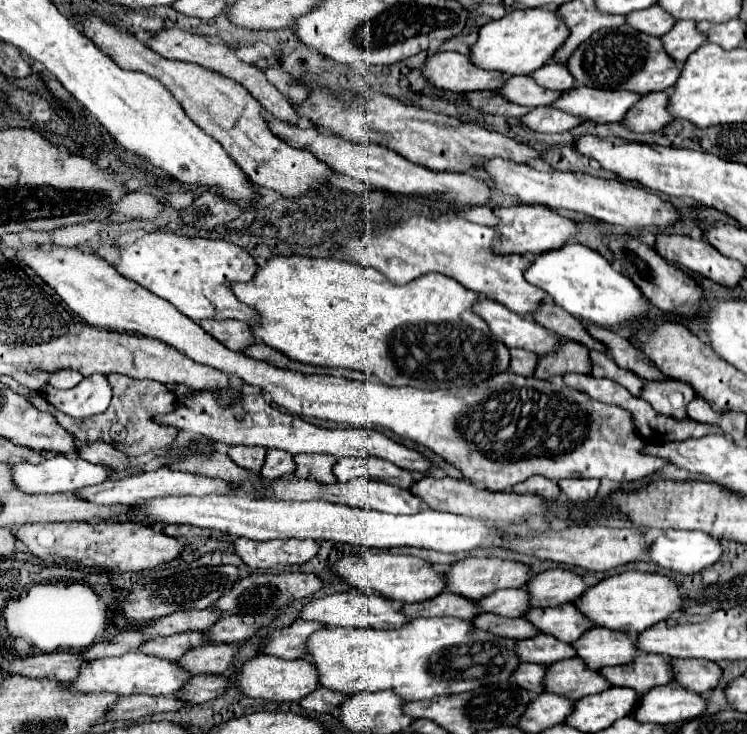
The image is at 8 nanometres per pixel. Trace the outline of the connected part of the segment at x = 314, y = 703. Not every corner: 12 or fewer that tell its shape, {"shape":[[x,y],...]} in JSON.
{"shape":[[315,688],[299,700],[311,712],[333,712],[347,696]]}

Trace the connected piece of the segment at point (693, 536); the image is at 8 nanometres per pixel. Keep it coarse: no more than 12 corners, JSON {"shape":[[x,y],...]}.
{"shape":[[665,530],[647,562],[697,574],[719,560],[705,532]]}

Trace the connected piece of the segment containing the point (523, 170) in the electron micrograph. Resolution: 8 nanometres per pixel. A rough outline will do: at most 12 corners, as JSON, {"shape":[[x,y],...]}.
{"shape":[[487,160],[497,194],[627,232],[669,228],[671,202],[581,172]]}

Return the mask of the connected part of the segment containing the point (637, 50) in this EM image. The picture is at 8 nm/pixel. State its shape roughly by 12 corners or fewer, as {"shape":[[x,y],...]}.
{"shape":[[599,30],[567,62],[577,84],[649,94],[679,78],[655,36]]}

